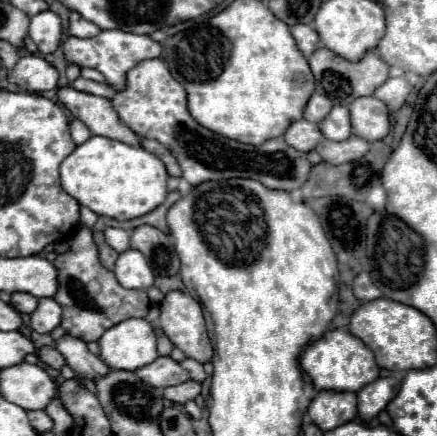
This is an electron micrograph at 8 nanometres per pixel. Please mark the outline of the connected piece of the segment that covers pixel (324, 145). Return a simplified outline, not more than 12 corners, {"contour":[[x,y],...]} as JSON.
{"contour":[[352,135],[346,141],[322,139],[318,155],[342,165],[366,155],[370,143]]}

